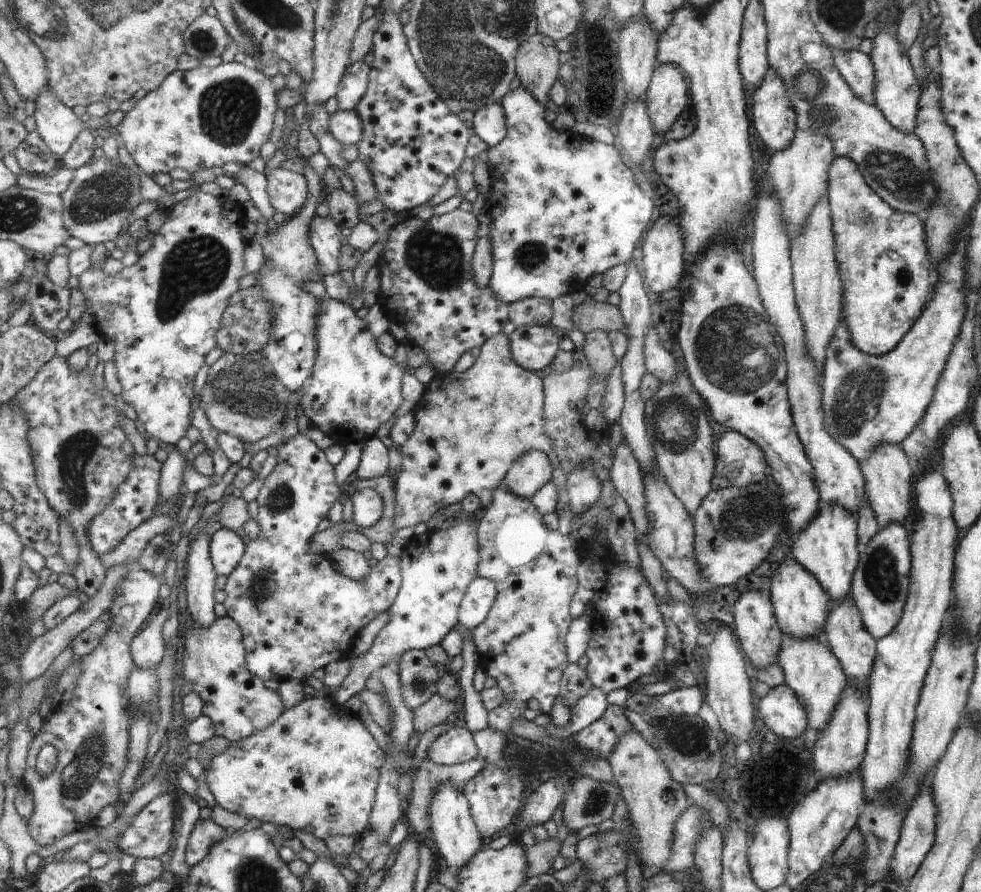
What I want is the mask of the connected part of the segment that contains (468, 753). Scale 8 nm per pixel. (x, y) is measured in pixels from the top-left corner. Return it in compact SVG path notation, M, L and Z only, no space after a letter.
M454 727L448 730L442 736L438 736L431 745L427 758L440 766L472 762L481 756L475 733L465 727Z

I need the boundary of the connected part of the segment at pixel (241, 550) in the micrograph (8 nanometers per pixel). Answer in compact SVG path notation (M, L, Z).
M222 528L213 534L212 554L218 574L232 576L246 558L246 544L236 531Z

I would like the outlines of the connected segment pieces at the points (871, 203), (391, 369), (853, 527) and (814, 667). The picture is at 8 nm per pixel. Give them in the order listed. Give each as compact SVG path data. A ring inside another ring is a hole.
M838 156L832 162L828 172L826 196L830 204L834 232L834 254L842 278L841 316L844 324L848 326L852 344L860 352L875 357L888 354L900 344L906 332L922 314L938 280L937 268L930 260L926 244L924 219L918 214L906 214L890 208L889 204L870 189L855 161L848 156Z
M321 301L321 355L307 393L300 404L310 424L333 436L338 442L365 442L393 422L402 410L408 368L381 351L377 336L356 309L342 301Z
M820 502L810 524L806 524L806 528L793 537L790 556L812 572L831 600L846 600L851 594L852 576L860 560L860 551L857 518L846 508L838 506L838 502Z
M782 634L777 663L780 668L783 668L784 683L794 691L798 702L802 704L810 728L814 728L814 730L826 728L826 724L830 722L830 716L832 716L832 712L834 712L844 688L846 688L847 678L842 670L842 664L838 662L825 640L818 638L798 640L794 636Z

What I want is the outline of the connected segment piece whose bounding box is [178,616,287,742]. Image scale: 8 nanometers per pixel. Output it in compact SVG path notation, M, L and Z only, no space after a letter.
M228 616L218 619L214 626L204 628L198 622L188 624L180 640L184 655L178 665L178 681L193 684L193 690L204 699L203 714L210 716L216 732L232 742L240 742L260 730L266 730L286 712L278 691L266 688L264 680L248 668L245 636L241 624Z

